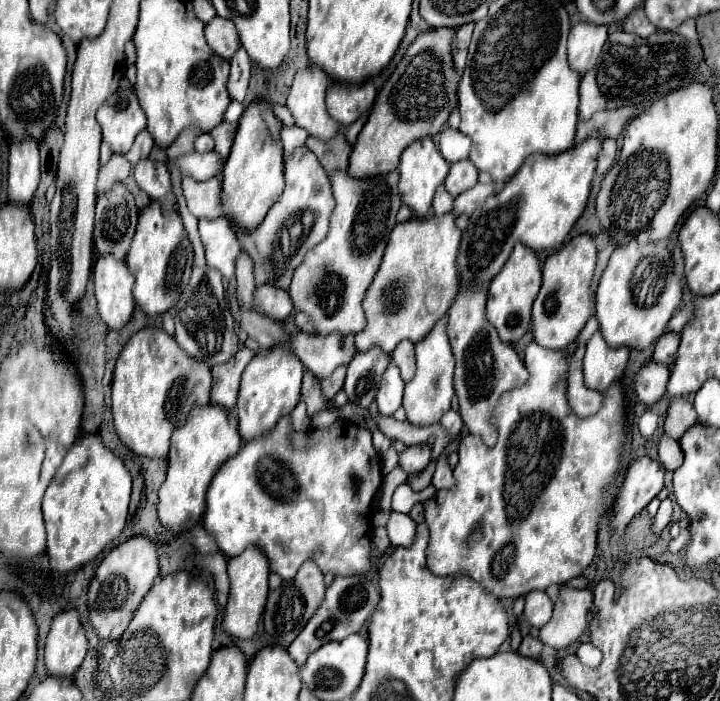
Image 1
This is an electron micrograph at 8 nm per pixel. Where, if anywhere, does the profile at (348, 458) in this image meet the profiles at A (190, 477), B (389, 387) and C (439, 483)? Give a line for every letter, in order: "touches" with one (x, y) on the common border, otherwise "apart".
A: touches (213, 476)
B: apart
C: apart

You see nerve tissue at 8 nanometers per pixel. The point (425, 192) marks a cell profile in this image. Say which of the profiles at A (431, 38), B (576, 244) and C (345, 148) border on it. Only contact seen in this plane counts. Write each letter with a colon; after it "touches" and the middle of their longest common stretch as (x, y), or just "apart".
A: touches (408, 146)
B: apart
C: apart

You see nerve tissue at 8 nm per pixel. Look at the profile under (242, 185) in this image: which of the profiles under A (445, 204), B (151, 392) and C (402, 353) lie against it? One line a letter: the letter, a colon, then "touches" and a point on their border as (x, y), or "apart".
A: apart
B: apart
C: apart

